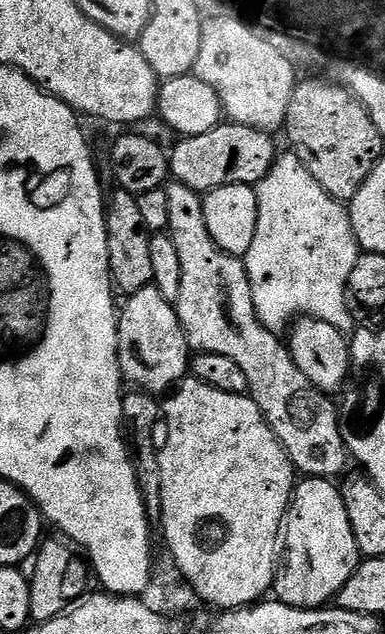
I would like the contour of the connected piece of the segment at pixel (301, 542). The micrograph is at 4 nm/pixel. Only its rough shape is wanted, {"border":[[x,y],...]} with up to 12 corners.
{"border":[[304,477],[281,531],[273,594],[318,610],[361,555],[342,489]]}

